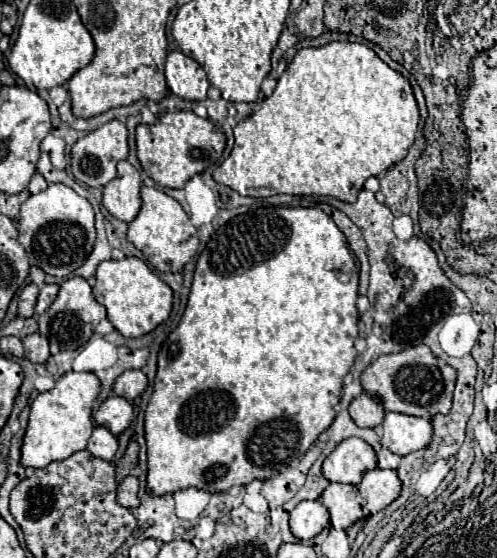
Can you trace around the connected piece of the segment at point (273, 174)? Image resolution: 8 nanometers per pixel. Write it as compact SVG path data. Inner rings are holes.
M332 42L320 48L302 48L294 60L288 64L288 68L284 70L284 74L280 76L276 90L272 92L270 98L266 98L264 102L254 106L254 112L234 128L234 148L230 152L230 156L226 158L213 172L212 176L216 182L230 186L232 190L236 190L240 196L252 196L252 198L268 198L268 196L276 196L276 194L296 194L296 196L334 196L342 202L354 202L358 198L358 192L362 190L364 182L370 176L378 176L380 172L388 170L390 166L398 164L398 160L406 158L408 148L414 142L416 130L418 130L418 106L416 106L416 98L412 94L412 88L408 84L408 80L404 76L400 76L398 72L394 72L388 64L384 64L374 50L370 50L366 44L354 44L354 42Z

